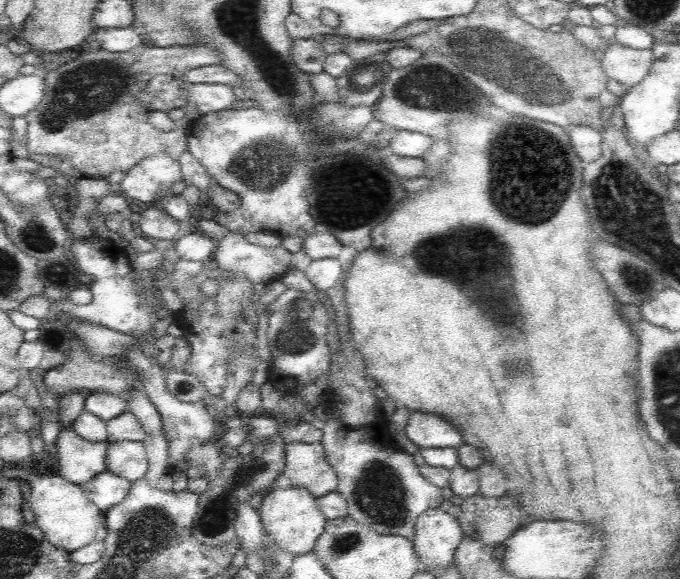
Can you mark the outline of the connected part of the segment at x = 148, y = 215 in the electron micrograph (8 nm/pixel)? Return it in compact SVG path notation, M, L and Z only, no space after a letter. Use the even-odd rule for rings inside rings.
M160 204L142 208L139 227L146 236L158 240L170 240L180 232L180 222L166 213Z

